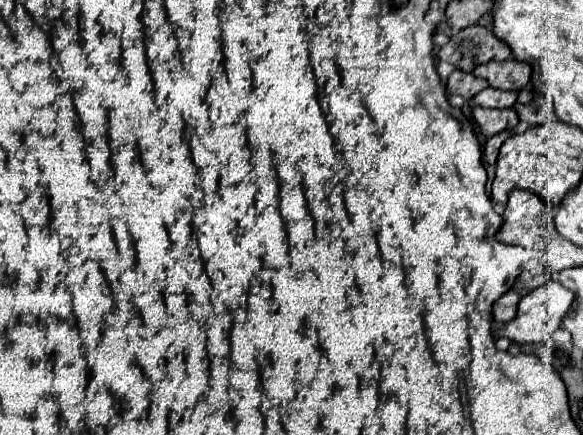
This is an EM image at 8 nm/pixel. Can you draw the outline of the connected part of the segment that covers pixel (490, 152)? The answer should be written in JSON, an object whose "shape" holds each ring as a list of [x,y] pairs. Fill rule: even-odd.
{"shape":[[[501,132],[501,134],[497,134],[497,136],[487,140],[487,144],[485,144],[485,160],[487,160],[487,164],[495,166],[495,160],[497,160],[497,154],[499,154],[499,146],[503,144],[503,140],[507,136],[511,136],[511,134],[509,132]]]}

